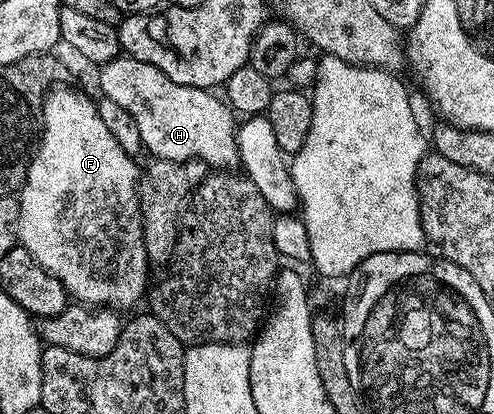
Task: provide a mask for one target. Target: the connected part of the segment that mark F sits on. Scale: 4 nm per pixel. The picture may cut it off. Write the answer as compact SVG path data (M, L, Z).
M56 86L47 94L43 101L43 114L41 117L41 135L37 140L37 147L34 149L31 165L27 171L27 181L23 183L21 191L18 193L19 201L19 227L17 229L17 240L22 248L29 250L33 258L53 278L65 286L68 297L72 301L88 306L102 306L112 310L124 310L131 308L148 291L147 288L147 270L149 271L149 261L143 241L143 218L141 215L141 168L135 165L136 157L132 153L125 151L109 134L109 126L105 126L103 121L103 112L98 108L89 97L83 92L74 92L68 86Z

